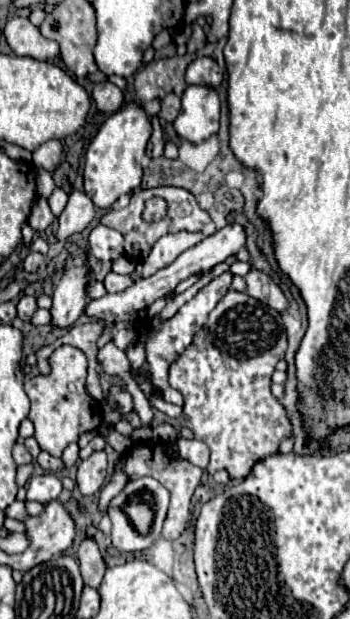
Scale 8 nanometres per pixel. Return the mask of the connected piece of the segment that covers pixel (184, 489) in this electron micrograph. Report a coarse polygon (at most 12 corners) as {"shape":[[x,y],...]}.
{"shape":[[163,443],[133,445],[129,479],[155,477],[171,493],[163,537],[177,539],[189,519],[201,469],[173,459]]}

